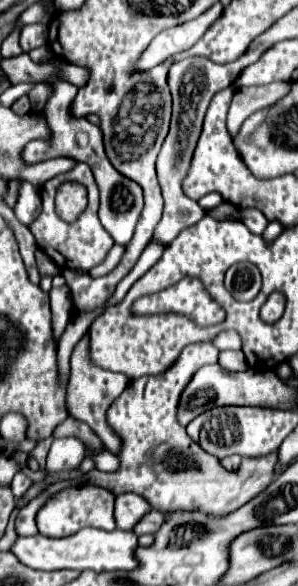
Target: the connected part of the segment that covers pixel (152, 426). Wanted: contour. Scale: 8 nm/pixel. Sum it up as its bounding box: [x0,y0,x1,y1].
[17,342,277,534]

